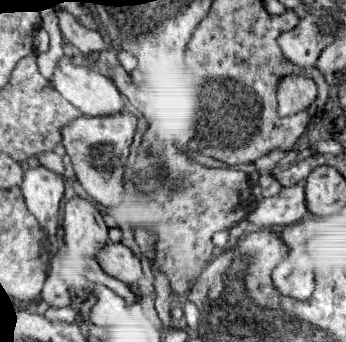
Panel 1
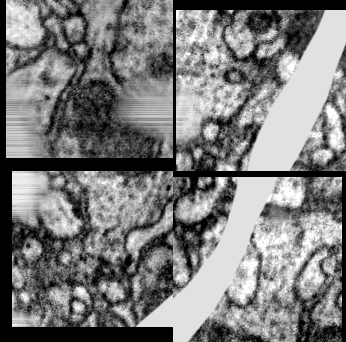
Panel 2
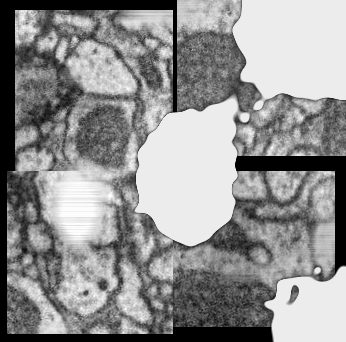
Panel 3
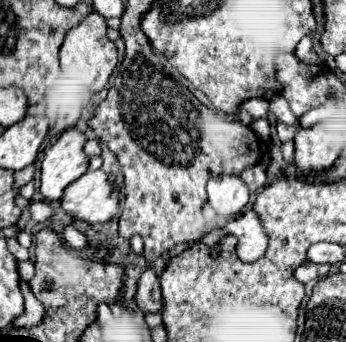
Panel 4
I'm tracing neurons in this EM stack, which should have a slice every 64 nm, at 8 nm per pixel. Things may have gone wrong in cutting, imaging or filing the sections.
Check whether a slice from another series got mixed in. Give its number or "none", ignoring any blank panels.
none

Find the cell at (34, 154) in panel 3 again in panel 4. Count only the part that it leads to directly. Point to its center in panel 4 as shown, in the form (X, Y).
(18, 148)

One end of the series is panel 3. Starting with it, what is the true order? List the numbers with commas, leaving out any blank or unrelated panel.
3, 1, 2, 4

